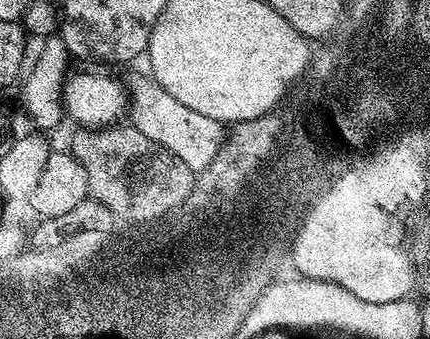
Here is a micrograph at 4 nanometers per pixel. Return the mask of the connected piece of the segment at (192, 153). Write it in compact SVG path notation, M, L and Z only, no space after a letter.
M159 88L155 92L152 94L147 90L138 96L134 106L132 103L132 125L136 126L143 136L147 136L147 140L155 140L164 150L189 166L190 170L205 170L220 150L223 139L222 123L211 120L211 116L202 116L199 112L192 111L185 104L179 104L179 100L175 100L175 96L171 96L166 90Z

